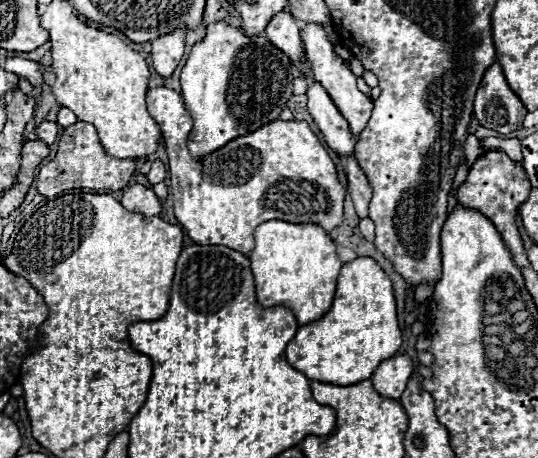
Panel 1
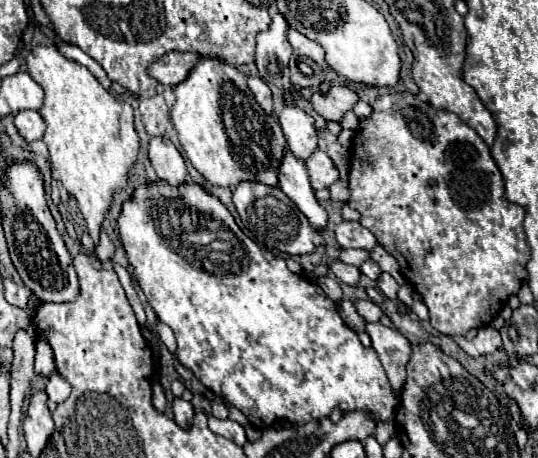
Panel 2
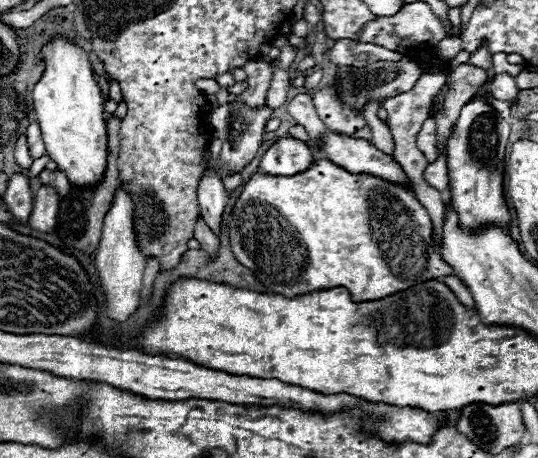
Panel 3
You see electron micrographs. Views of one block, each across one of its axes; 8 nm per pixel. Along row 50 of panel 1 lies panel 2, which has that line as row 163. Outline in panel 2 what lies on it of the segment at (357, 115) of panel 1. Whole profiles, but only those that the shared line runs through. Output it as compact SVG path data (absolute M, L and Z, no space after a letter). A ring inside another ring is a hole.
M316 150L306 160L306 168L308 168L310 182L312 182L314 190L330 188L338 180L338 170L336 170L332 158L326 152L322 152L322 150Z

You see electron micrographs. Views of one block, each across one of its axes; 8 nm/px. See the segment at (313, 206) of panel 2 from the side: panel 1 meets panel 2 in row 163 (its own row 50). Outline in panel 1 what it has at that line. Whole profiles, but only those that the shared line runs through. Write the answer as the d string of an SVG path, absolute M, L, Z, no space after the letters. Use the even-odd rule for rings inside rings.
M280 12L276 14L264 34L268 36L268 40L272 44L276 44L276 48L280 48L294 64L300 62L300 58L304 56L304 48L302 48L302 40L300 40L300 28L296 24L296 18L290 12Z

